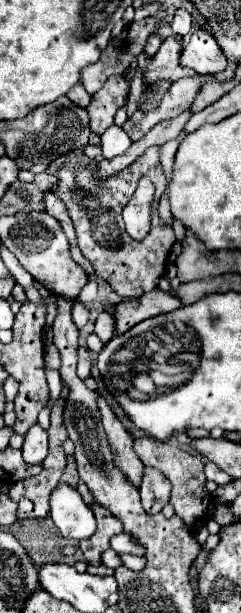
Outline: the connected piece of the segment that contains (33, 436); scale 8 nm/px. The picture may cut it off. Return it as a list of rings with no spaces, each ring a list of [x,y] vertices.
[[[39,424],[31,426],[25,434],[25,444],[21,448],[23,460],[29,464],[41,464],[47,456],[47,430],[43,430]]]

